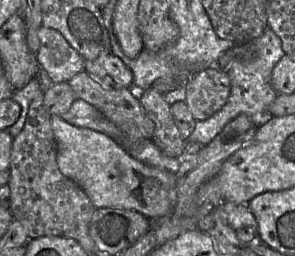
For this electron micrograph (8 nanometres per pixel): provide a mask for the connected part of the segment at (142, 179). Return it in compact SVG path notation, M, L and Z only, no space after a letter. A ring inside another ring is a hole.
M59 115L52 116L61 173L80 186L98 208L133 210L150 220L169 215L175 202L176 176L133 158L114 139L90 128L73 126Z

